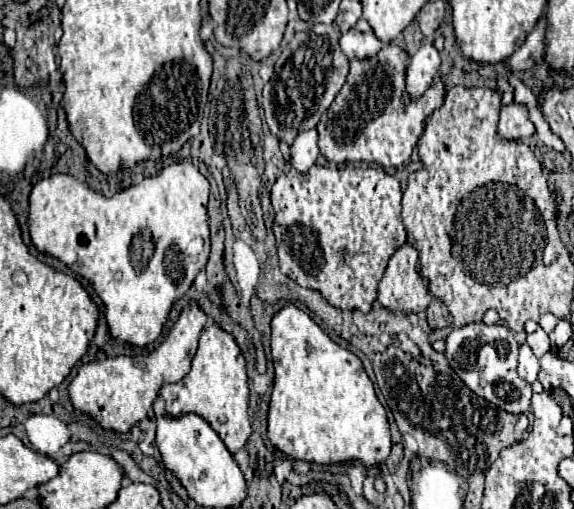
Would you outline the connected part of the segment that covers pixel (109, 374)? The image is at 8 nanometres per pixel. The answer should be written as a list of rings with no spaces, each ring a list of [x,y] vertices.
[[[191,303],[181,311],[177,323],[169,331],[163,345],[153,349],[145,359],[143,357],[115,357],[103,359],[83,365],[73,381],[69,383],[69,399],[75,409],[93,417],[103,429],[111,429],[115,433],[127,433],[135,423],[143,421],[159,395],[161,385],[177,383],[191,369],[191,359],[197,351],[197,339],[201,335],[203,325],[207,323],[207,315]]]

